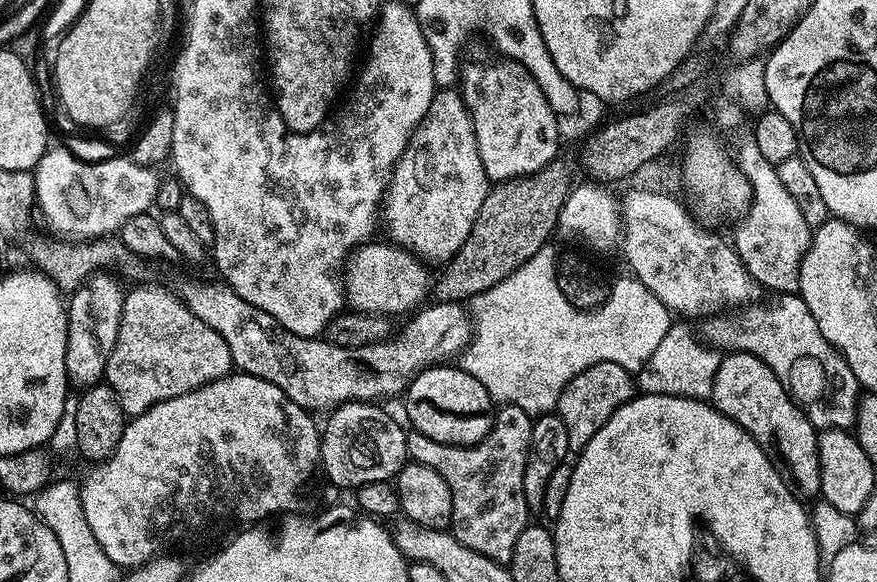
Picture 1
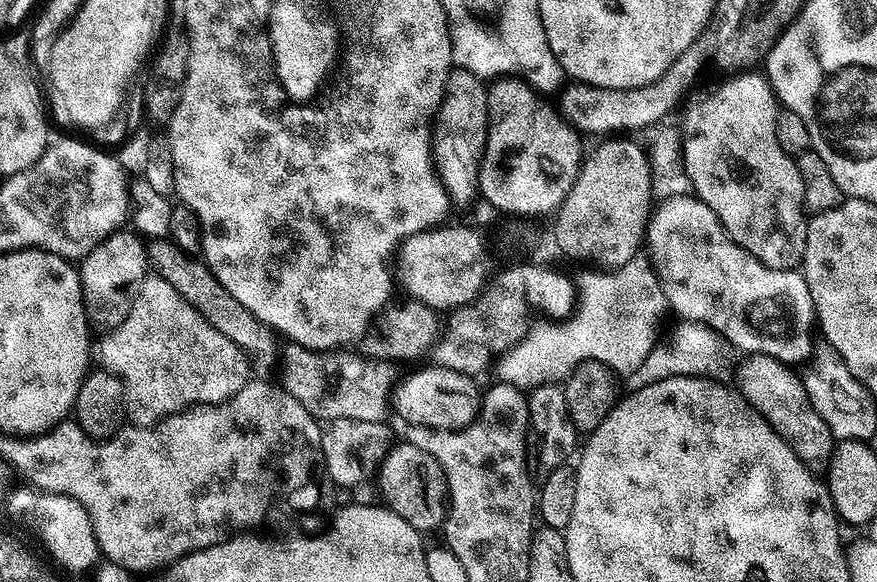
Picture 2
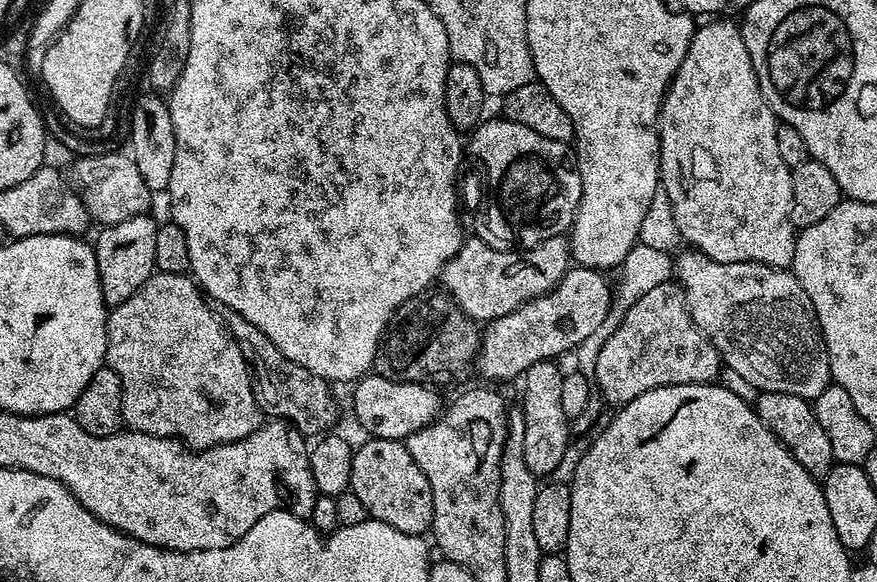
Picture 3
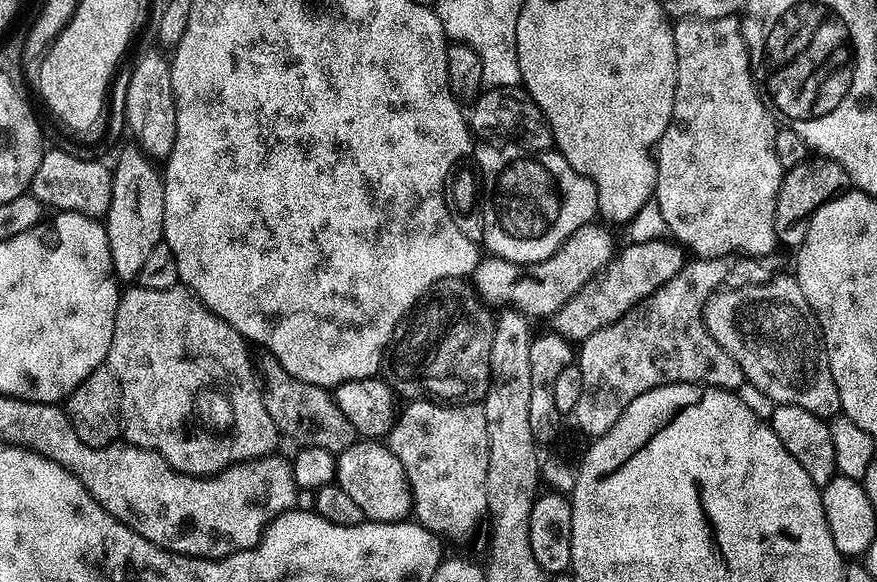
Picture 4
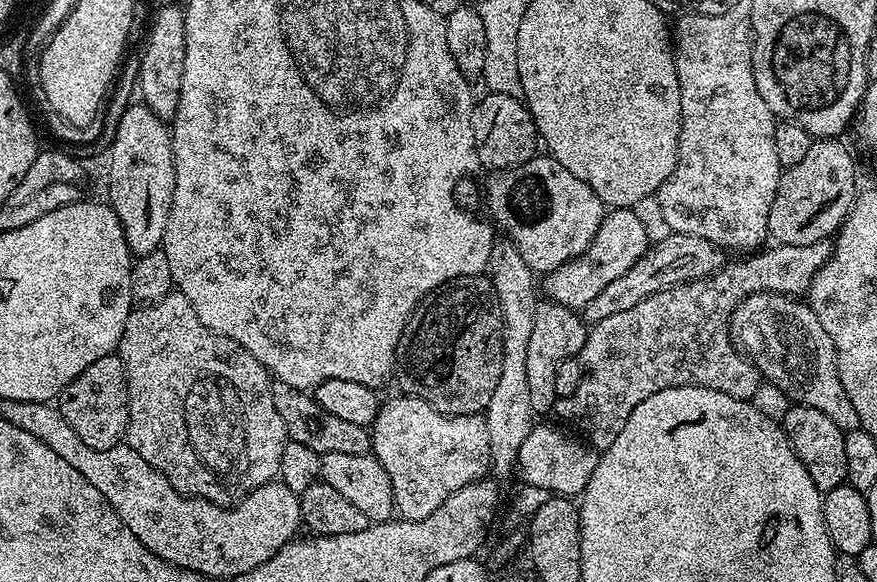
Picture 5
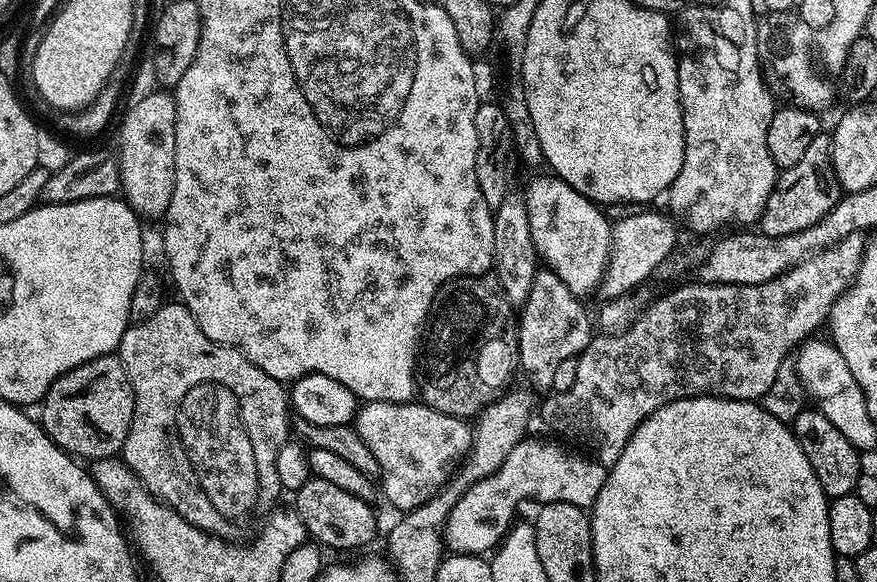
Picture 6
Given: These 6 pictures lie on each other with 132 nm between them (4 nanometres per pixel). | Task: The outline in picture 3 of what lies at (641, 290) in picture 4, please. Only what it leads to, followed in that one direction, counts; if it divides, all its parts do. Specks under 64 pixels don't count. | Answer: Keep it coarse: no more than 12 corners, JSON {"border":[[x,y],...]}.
{"border":[[599,268],[487,321],[474,356],[512,380],[586,343],[614,308]]}

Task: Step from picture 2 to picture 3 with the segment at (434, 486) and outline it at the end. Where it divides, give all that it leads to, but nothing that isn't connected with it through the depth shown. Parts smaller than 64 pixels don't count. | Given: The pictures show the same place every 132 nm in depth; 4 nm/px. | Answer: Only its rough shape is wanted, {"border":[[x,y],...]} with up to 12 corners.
{"border":[[402,440],[352,453],[351,492],[411,536],[432,526],[432,487]]}

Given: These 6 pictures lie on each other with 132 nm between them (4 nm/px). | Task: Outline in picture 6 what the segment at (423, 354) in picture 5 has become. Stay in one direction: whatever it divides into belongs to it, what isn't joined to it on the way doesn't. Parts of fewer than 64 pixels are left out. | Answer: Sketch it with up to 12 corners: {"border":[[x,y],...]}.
{"border":[[495,274],[432,299],[418,392],[475,417],[520,368],[517,309]]}

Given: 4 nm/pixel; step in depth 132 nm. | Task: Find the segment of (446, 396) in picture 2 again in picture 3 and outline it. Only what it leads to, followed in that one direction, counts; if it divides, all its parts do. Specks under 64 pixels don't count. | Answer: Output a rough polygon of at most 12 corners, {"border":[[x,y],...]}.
{"border":[[365,374],[350,392],[378,440],[407,441],[442,412],[435,387]]}

